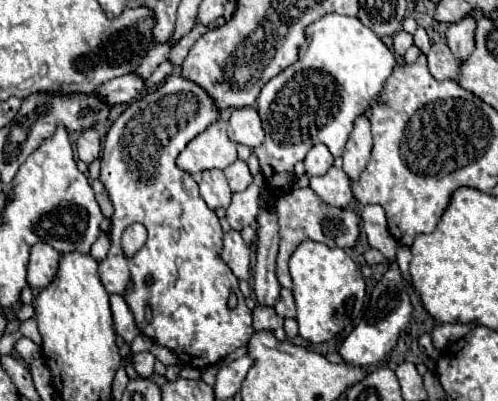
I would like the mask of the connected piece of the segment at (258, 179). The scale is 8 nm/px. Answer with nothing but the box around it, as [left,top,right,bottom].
[226,172,266,231]

